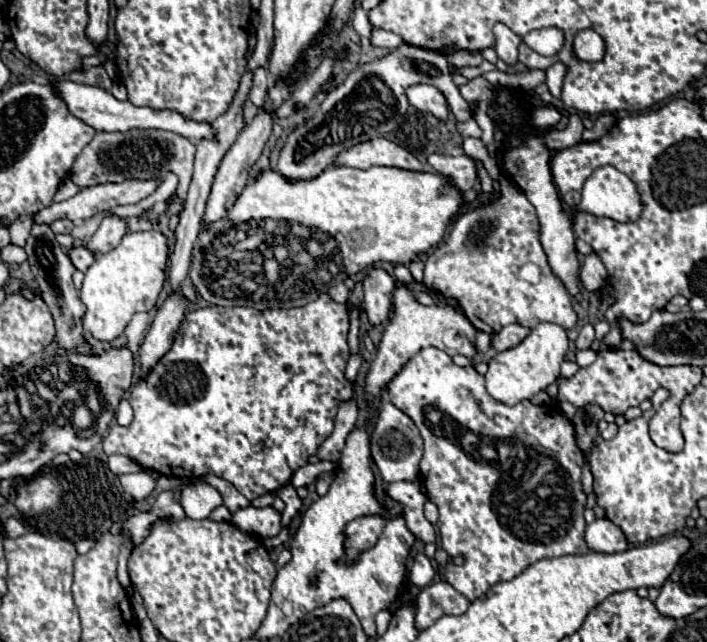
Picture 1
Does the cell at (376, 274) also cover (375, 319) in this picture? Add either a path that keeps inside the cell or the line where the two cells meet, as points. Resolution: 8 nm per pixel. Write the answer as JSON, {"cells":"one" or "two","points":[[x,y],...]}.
{"cells":"one","points":[[372,311]]}

